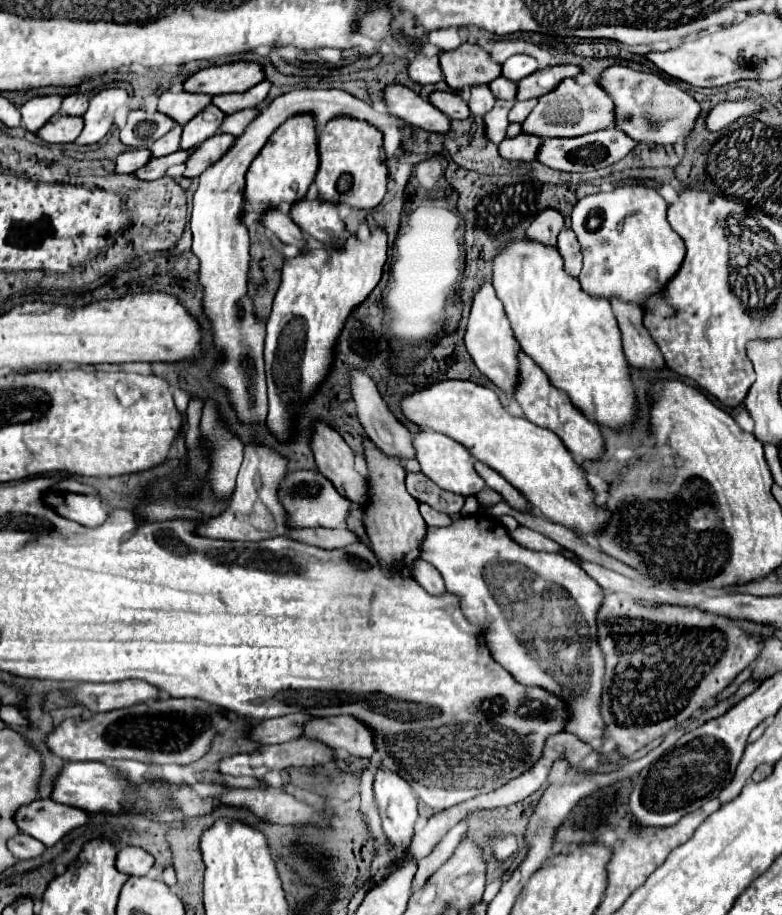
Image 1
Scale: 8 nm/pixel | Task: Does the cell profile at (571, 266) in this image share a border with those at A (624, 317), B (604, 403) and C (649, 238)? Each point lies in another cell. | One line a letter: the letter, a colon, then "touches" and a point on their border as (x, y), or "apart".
A: apart
B: touches (563, 263)
C: touches (580, 249)

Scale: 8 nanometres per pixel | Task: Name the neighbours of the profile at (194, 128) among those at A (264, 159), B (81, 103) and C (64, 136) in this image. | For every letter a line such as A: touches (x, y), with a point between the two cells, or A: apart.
A: apart
B: apart
C: apart

